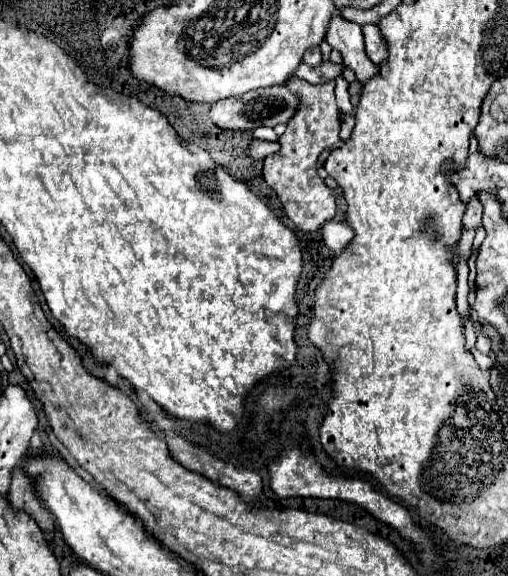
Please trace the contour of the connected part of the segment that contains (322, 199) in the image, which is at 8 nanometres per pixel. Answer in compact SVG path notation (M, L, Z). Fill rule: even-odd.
M295 76L287 82L293 92L301 96L301 108L297 110L297 116L289 120L285 134L279 138L281 150L269 158L265 158L263 176L265 182L277 192L279 200L285 206L287 218L301 230L301 232L315 232L319 230L327 220L331 220L337 212L335 192L325 186L325 182L317 174L317 158L319 154L339 142L339 108L335 104L335 80L313 86L305 80L297 80Z

